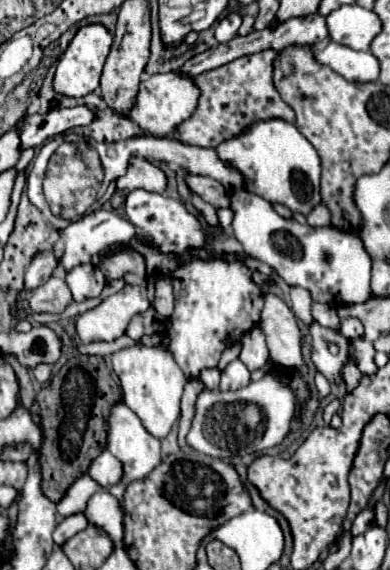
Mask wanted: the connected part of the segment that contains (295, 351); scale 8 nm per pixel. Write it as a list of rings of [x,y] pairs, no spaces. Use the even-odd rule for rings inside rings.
[[[273,293],[265,295],[265,305],[261,311],[259,327],[267,337],[267,347],[271,353],[271,365],[277,371],[301,369],[301,335],[293,311],[283,299]]]

